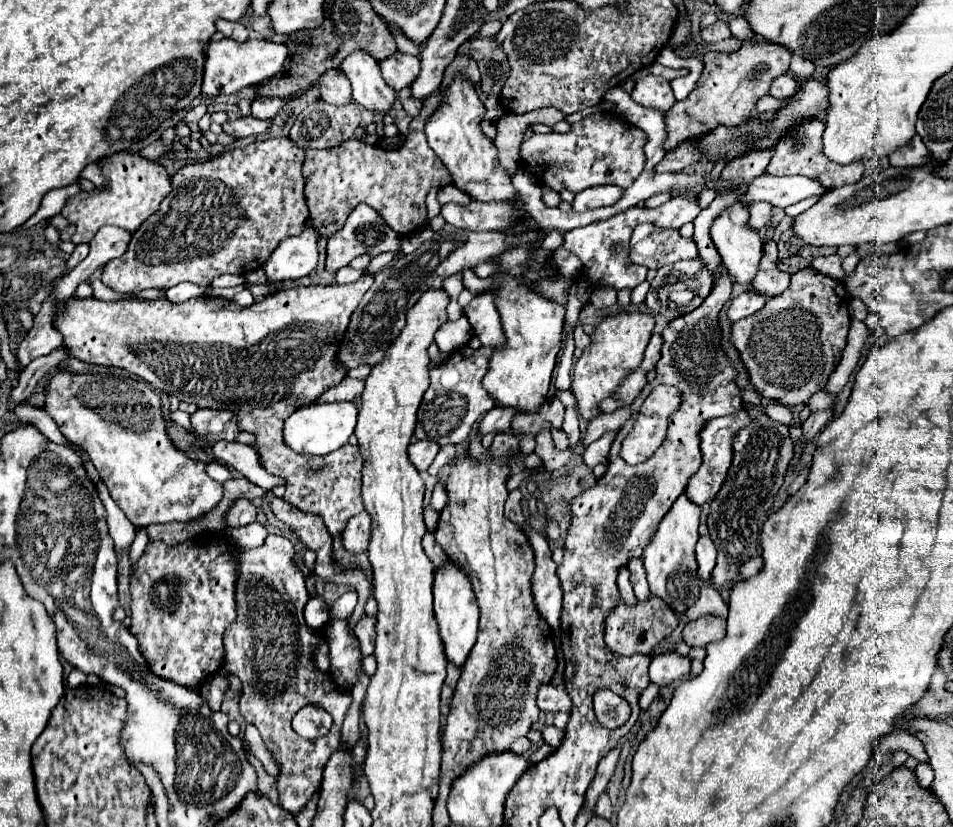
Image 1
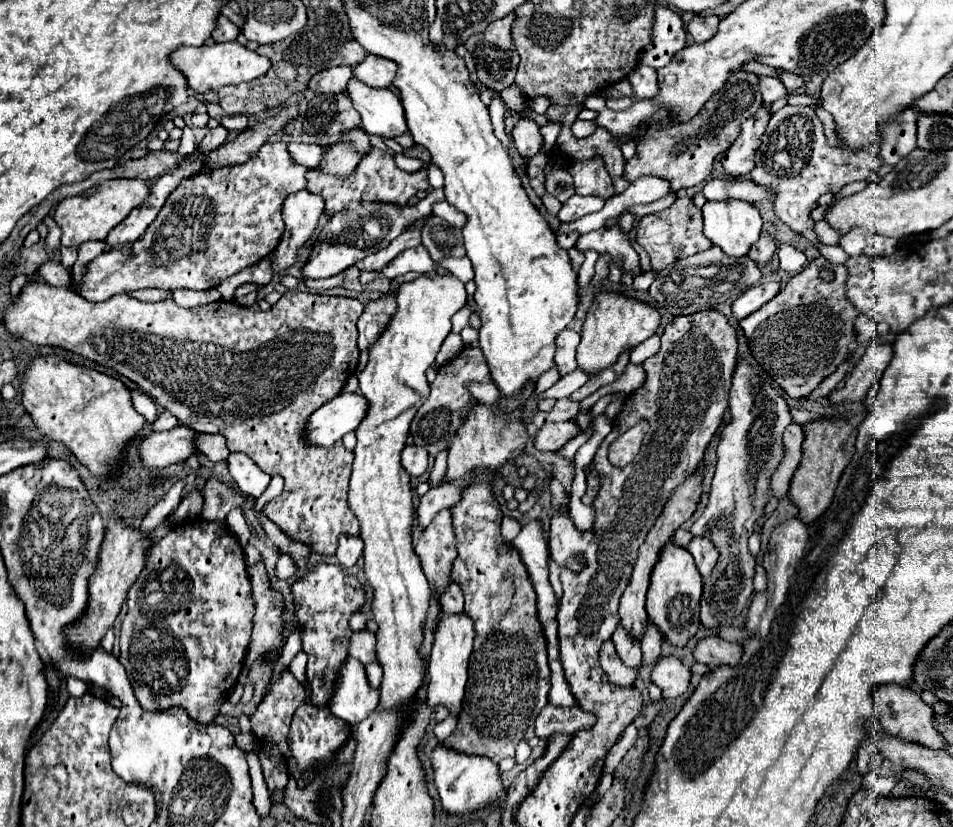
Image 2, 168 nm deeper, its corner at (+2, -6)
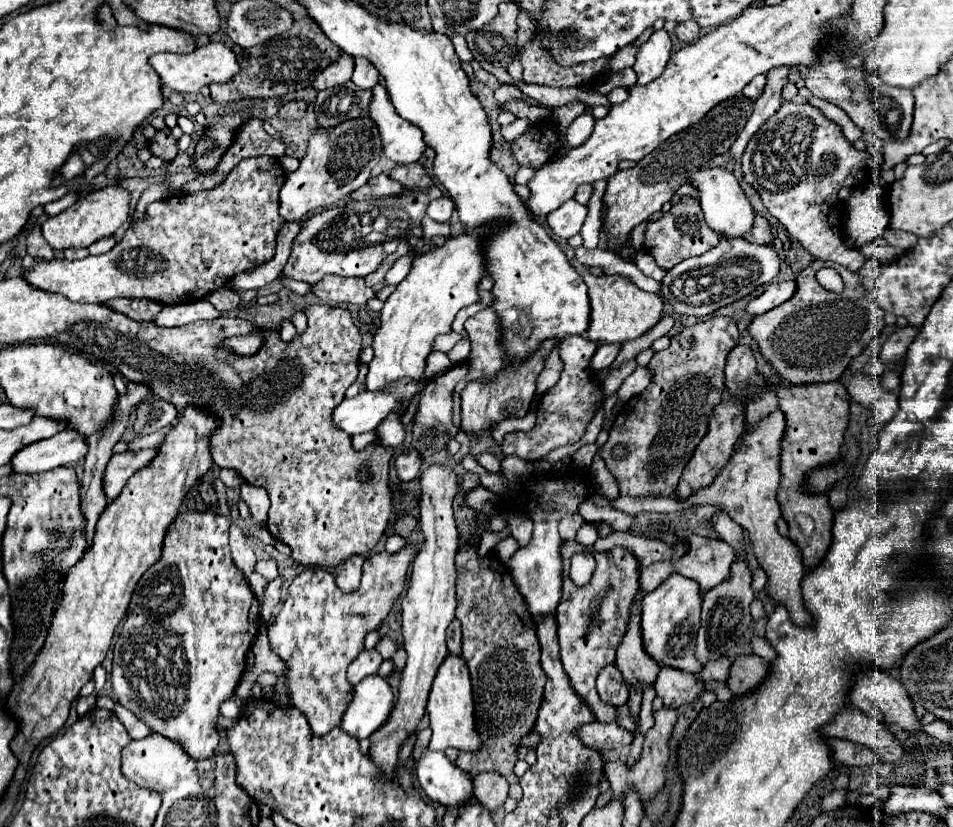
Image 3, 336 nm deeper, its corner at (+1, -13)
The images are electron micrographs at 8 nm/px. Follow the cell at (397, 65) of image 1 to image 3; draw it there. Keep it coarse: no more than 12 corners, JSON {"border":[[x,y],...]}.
{"border":[[358,57],[352,81],[360,89],[378,83],[378,71]]}

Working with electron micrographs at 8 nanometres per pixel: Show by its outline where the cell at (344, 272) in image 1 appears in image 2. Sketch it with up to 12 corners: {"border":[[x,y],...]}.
{"border":[[423,246],[401,252],[383,270],[361,272],[361,282],[379,276],[397,278],[407,272],[435,270]]}

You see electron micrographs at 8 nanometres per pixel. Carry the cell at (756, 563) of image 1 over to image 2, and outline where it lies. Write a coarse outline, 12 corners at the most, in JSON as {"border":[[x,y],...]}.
{"border":[[761,562],[755,564],[755,592],[767,584],[767,572]]}

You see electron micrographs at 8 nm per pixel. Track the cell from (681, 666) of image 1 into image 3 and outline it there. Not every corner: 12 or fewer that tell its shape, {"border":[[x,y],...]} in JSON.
{"border":[[662,667],[656,695],[666,707],[700,697],[704,683],[688,673]]}

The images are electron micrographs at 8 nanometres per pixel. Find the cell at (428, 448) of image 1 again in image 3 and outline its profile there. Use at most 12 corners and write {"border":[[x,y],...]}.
{"border":[[408,449],[396,457],[400,481],[412,481],[420,473],[420,453]]}

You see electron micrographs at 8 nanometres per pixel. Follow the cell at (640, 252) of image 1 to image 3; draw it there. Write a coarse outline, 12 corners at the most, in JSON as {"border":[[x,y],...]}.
{"border":[[686,195],[646,227],[660,267],[716,247],[700,201]]}

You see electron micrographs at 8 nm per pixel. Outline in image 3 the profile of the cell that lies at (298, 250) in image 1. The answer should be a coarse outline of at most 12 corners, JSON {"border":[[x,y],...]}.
{"border":[[376,123],[316,129],[280,189],[280,215],[360,189],[380,161]]}

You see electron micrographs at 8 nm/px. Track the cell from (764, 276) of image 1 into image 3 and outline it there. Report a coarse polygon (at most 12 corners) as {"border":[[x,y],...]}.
{"border":[[760,213],[744,239],[772,243],[770,225]]}

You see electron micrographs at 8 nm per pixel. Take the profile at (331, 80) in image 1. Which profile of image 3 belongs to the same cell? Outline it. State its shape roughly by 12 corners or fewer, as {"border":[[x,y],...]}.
{"border":[[340,55],[316,79],[314,87],[328,89],[350,81],[354,59]]}

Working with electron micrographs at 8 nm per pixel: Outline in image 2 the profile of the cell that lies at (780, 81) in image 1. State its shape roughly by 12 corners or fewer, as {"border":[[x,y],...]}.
{"border":[[761,76],[763,102],[769,106],[787,96],[779,78]]}

